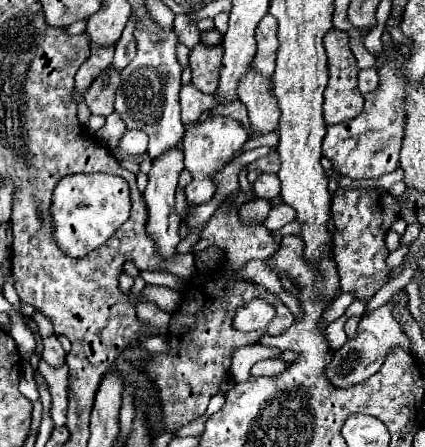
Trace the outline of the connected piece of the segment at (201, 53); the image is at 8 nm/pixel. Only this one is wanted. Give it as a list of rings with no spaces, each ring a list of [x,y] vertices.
[[[199,43],[191,55],[189,63],[193,69],[193,85],[203,93],[215,93],[219,83],[219,61],[223,59],[223,47],[205,47]]]

